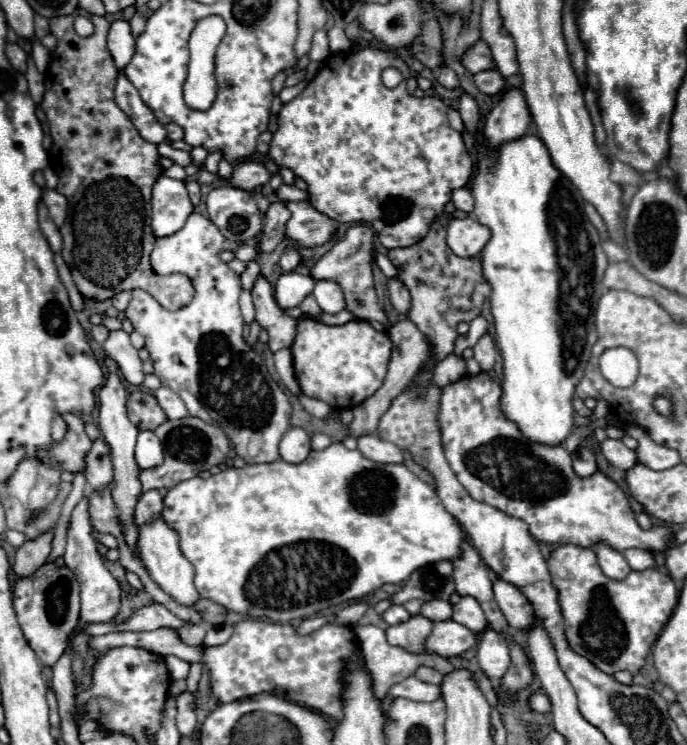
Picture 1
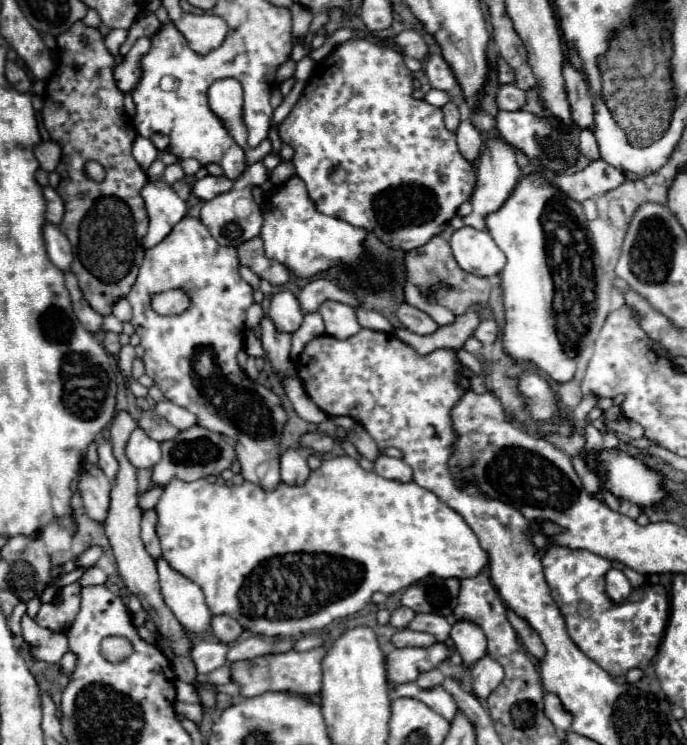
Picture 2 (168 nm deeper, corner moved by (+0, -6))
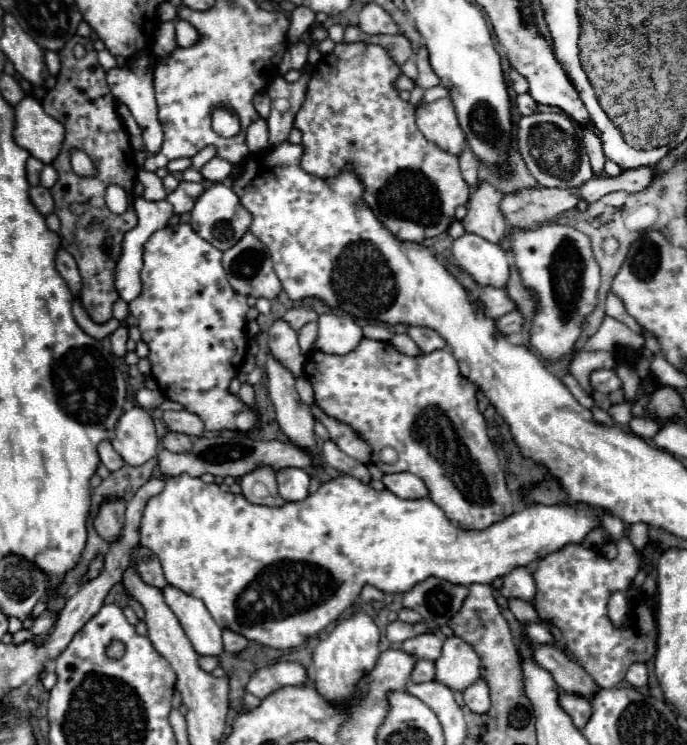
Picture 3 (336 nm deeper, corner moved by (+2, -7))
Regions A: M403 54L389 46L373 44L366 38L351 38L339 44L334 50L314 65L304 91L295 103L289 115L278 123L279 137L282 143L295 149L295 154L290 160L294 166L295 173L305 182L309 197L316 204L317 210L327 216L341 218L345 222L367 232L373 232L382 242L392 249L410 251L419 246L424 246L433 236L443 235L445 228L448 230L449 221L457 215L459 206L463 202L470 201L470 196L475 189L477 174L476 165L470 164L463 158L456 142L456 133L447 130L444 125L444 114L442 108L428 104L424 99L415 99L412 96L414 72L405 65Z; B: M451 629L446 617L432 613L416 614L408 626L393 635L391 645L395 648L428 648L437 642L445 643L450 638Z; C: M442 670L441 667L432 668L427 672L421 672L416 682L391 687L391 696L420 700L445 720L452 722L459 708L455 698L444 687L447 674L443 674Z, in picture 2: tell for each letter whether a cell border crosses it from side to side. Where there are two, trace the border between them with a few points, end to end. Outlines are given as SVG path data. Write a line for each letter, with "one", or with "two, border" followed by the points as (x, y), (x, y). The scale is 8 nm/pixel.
A: one
B: two, border (405, 627), (430, 633), (437, 641)
C: two, border (416, 682), (417, 685), (424, 688), (443, 685)

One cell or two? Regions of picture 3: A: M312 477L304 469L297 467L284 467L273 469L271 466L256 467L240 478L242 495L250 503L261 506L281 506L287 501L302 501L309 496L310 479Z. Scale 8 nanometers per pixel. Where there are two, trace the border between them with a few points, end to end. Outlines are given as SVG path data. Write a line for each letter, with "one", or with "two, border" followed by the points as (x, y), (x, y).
A: two, border (276, 470), (277, 492), (284, 501)

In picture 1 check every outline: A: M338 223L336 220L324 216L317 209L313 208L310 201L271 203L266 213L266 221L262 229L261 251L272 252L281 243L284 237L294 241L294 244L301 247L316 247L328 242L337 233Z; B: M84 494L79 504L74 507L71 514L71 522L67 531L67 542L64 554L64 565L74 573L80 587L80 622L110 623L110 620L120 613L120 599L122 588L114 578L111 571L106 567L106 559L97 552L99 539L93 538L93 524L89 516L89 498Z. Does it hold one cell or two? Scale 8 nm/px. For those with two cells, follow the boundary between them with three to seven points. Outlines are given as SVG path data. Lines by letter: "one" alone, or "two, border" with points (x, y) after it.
A: two, border (286, 203), (286, 207), (290, 212), (290, 217), (285, 227), (286, 236)
B: one

